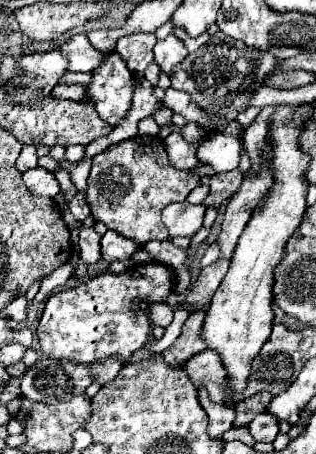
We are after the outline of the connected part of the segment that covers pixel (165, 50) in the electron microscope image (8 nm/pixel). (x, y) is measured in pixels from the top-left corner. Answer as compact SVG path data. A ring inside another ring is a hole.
M170 34L170 36L164 38L164 40L158 40L156 46L154 46L154 62L156 62L156 64L162 68L162 72L166 72L166 74L170 74L172 68L174 68L178 62L182 62L182 58L186 58L186 54L188 54L186 46L184 46L174 34Z

